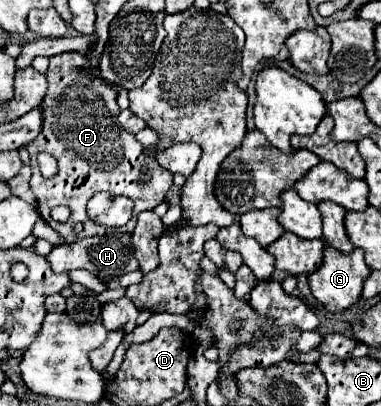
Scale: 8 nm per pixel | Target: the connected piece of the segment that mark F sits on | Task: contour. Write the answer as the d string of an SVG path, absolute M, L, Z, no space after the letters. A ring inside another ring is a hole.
M54 55L50 57L50 67L46 73L48 79L48 91L42 99L42 131L40 135L28 143L30 151L30 167L32 167L32 179L30 189L36 195L38 211L42 219L56 229L62 237L66 237L68 243L74 243L80 237L94 237L106 231L112 231L110 227L96 225L86 215L86 201L98 193L108 191L116 195L130 197L134 205L132 219L120 227L122 233L132 233L136 227L136 217L142 211L150 211L156 205L160 205L172 187L172 173L162 169L158 161L152 155L146 155L142 143L136 141L134 135L122 129L118 123L120 107L116 103L116 89L108 85L102 77L86 75L82 69L86 69L88 59L84 55ZM40 151L46 151L56 157L58 161L58 175L52 179L44 179L38 171L36 155ZM146 167L146 173L150 173L150 181L142 183L140 175ZM54 205L68 205L72 209L72 215L66 223L56 223L50 217L50 209ZM82 223L84 231L80 235L74 233L74 225Z

